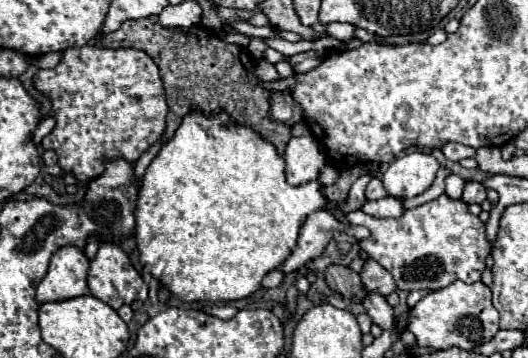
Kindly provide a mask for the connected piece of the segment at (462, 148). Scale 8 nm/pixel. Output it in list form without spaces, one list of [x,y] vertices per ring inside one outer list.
[[[445,143],[441,147],[441,151],[451,161],[461,161],[465,157],[475,157],[475,149],[467,147],[467,145],[461,145],[461,143]]]

